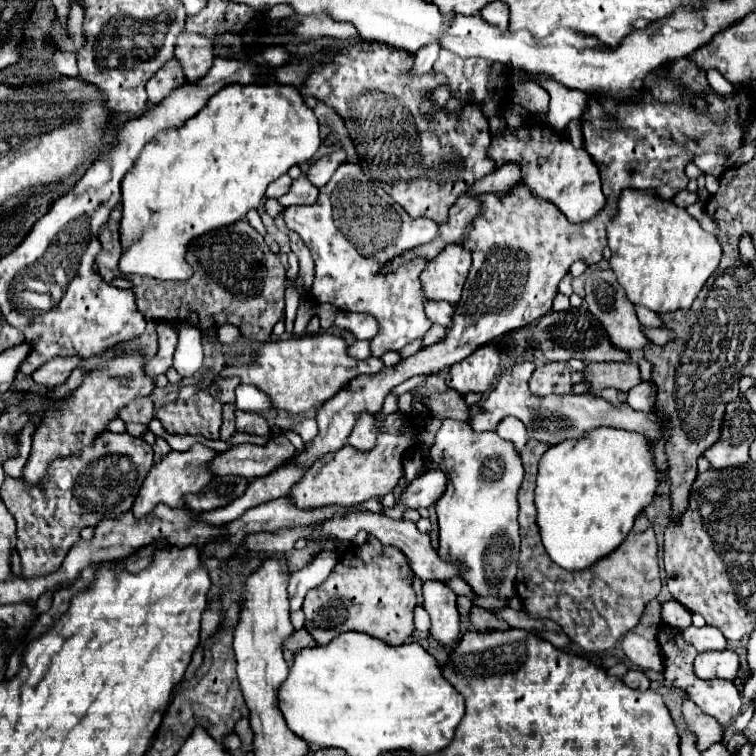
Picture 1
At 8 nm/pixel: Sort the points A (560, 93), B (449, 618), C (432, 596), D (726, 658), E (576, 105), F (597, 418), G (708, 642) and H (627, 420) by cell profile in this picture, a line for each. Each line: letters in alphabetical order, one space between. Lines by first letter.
A E
B C
D
F H
G

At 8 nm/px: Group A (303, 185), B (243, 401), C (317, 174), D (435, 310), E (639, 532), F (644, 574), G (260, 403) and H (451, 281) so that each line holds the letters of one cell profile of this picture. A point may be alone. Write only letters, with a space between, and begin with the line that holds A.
A
B G
C
D
E F
H

